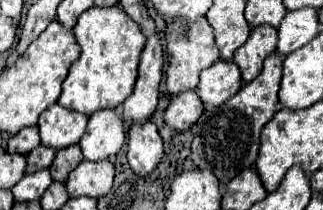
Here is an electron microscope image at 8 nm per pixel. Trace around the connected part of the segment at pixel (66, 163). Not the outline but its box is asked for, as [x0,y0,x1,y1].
[48,146,82,182]

